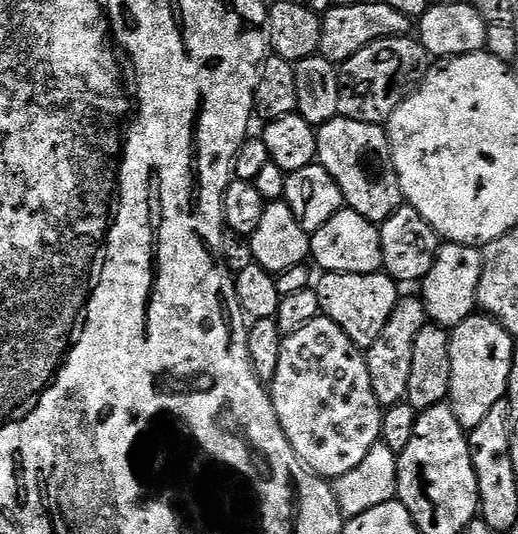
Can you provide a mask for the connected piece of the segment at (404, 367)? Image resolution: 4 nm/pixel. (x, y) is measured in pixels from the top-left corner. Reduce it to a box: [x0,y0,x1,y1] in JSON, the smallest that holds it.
[365,295,427,409]

